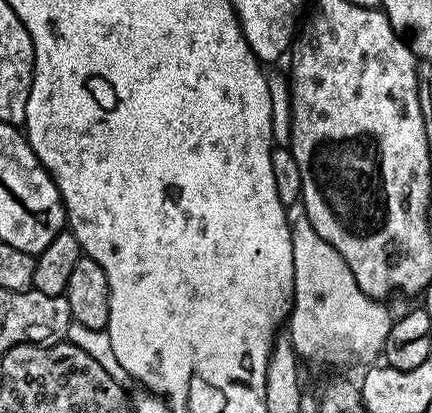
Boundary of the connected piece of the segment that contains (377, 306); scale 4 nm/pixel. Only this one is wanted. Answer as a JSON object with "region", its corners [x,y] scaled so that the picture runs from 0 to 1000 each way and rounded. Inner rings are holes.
{"region":[[[701,494],[664,499],[667,547],[671,550],[671,598],[681,598],[681,724],[676,760],[662,780],[662,814],[676,823],[681,850],[697,877],[759,874],[766,864],[826,864],[833,874],[861,874],[882,862],[894,831],[894,811],[903,801],[912,768],[898,760],[887,726],[847,714],[838,695],[829,695],[829,676],[819,676],[819,656],[810,656],[801,627],[718,550],[718,530],[708,521]]]}

